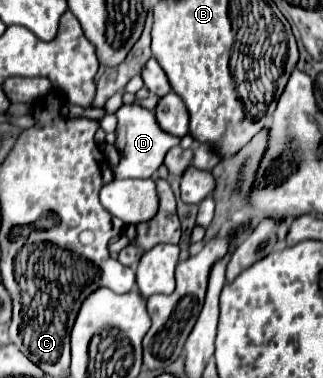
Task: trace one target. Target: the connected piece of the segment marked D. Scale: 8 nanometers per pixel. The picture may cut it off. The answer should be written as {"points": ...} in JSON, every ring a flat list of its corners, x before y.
{"points":[[123,104,117,112,117,130,115,146,121,154,121,162,115,168,115,178,153,178,157,168,163,164,163,158,169,148,177,146,181,138,167,134,155,120,155,114,139,104]]}

